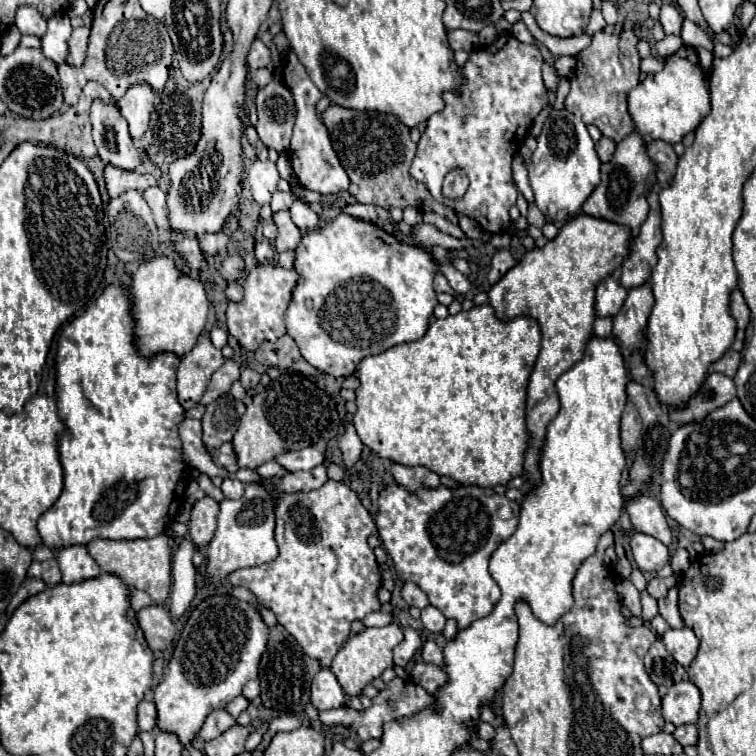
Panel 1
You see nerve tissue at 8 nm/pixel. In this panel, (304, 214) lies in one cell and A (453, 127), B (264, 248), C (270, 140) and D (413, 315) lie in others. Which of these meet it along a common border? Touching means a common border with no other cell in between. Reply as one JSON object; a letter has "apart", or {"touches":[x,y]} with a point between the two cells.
{"A":"apart","B":"apart","C":"apart","D":{"touches":[311,230]}}

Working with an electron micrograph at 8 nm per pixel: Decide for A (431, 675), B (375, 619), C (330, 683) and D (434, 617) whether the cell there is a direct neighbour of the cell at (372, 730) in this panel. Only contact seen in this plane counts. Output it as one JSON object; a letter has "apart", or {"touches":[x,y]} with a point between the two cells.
{"A":{"touches":[420,685]},"B":"apart","C":{"touches":[333,708]},"D":"apart"}

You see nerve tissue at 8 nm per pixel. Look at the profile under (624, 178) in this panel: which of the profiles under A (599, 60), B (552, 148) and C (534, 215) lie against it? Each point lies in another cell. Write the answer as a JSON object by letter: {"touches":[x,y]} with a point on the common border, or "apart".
{"A":{"touches":[625,135]},"B":{"touches":[594,188]},"C":"apart"}

